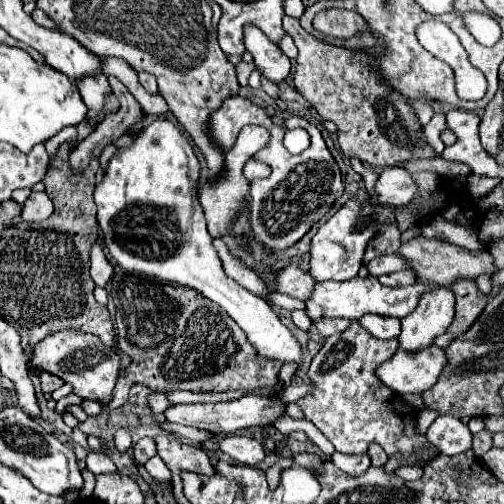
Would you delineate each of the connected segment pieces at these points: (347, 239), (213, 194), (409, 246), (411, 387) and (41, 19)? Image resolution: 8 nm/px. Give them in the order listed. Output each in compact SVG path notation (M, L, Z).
M349 199L311 239L311 259L309 259L309 275L321 281L347 281L357 277L363 265L363 253L369 239L377 233L383 221L395 221L393 209L383 209L381 205L363 205L363 201Z
M257 125L243 127L241 129L241 139L225 155L225 171L223 171L223 175L219 179L215 179L215 181L209 181L199 191L199 203L203 205L203 211L205 211L205 217L207 217L207 229L209 229L211 237L225 235L231 221L235 219L237 211L247 203L247 199L249 199L249 181L243 177L243 165L257 151L263 149L263 145L267 145L267 141L269 141L269 135L267 135L267 131L263 127L257 127Z
M423 235L409 239L407 243L403 243L397 251L397 255L401 255L407 265L415 271L419 281L427 281L427 283L437 283L443 287L449 287L453 281L461 279L461 277L469 277L475 279L479 277L479 273L493 273L493 257L489 251L467 251L459 245L447 243L447 241L439 241L439 239L427 239Z
M431 345L431 349L423 349L423 353L415 353L415 357L407 357L401 349L397 349L395 357L377 369L377 375L399 395L423 393L437 383L447 363L445 351L435 345Z
M35 9L33 11L33 15L31 15L39 25L43 25L43 27L47 27L47 29L53 29L53 31L61 31L61 27L47 15L47 13L43 13L41 9Z

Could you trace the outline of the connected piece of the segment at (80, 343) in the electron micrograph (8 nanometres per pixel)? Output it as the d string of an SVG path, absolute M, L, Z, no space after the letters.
M63 329L51 333L37 345L33 345L31 357L27 361L27 369L33 371L47 371L51 375L61 377L65 383L73 387L73 393L81 399L93 399L99 403L107 403L111 399L115 381L119 377L121 359L117 349L105 347L97 335L83 333L79 329Z

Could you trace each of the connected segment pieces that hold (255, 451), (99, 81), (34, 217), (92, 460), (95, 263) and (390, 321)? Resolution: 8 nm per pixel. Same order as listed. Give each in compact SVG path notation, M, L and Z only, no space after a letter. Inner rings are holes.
M229 435L225 439L221 439L219 449L227 455L231 455L237 463L243 465L257 465L265 459L265 449L259 441L251 439L251 437L241 437L241 435Z
M89 73L89 75L79 77L77 87L81 91L81 97L83 97L85 105L89 107L89 119L97 117L103 109L105 97L111 93L107 77L103 73Z
M31 191L29 199L22 205L21 217L25 221L43 221L53 213L53 203L45 191Z
M89 451L85 463L87 469L96 475L117 472L117 468L111 458L102 453Z
M95 243L91 247L91 279L97 287L105 287L107 281L113 277L113 265L107 261L103 247Z
M367 315L359 319L359 323L377 339L395 339L401 331L401 321L393 317L379 317L379 315Z

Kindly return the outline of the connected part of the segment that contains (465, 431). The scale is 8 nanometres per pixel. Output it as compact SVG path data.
M441 415L437 417L437 423L433 423L427 431L427 439L439 447L441 453L445 455L457 455L463 453L471 447L471 431L465 423L451 415Z

